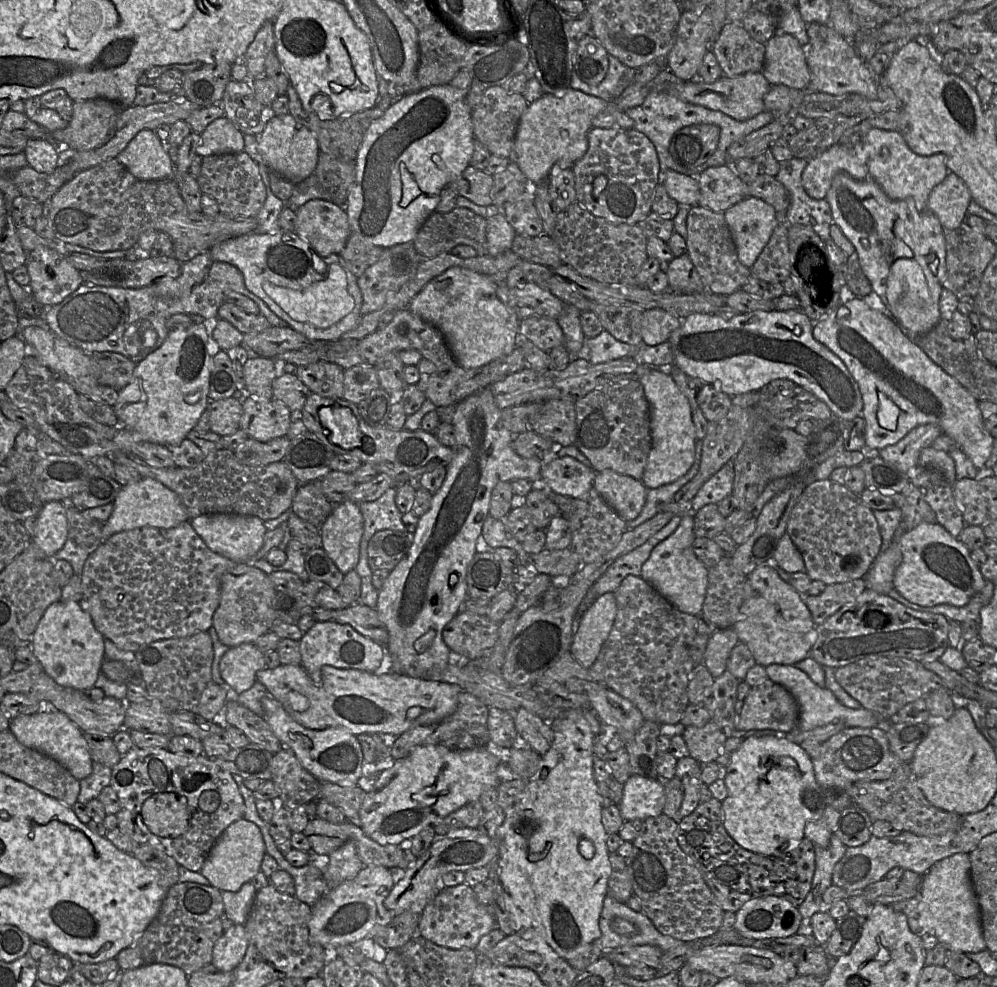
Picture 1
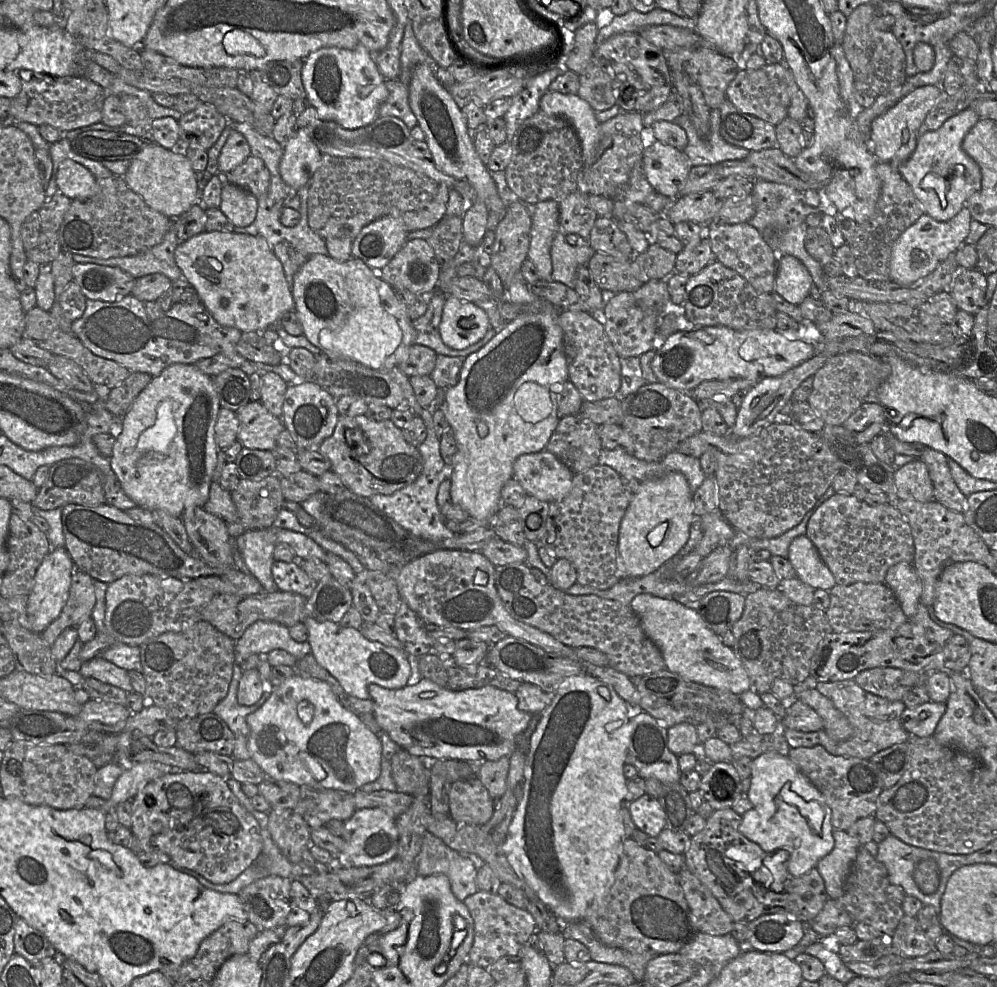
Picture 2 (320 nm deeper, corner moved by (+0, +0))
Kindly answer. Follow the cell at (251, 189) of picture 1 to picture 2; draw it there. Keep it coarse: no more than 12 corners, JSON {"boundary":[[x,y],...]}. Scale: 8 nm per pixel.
{"boundary":[[252,154],[226,175],[258,200],[269,192],[270,172]]}

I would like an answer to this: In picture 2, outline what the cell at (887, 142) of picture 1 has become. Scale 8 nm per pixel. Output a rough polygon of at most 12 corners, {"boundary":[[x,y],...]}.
{"boundary":[[968,107],[918,138],[898,169],[924,213],[952,219],[981,188],[962,147]]}

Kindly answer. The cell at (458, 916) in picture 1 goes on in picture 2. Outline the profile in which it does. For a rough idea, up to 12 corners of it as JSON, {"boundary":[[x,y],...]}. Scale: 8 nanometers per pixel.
{"boundary":[[498,894],[463,901],[474,923],[467,963],[487,968],[520,956],[538,931]]}

